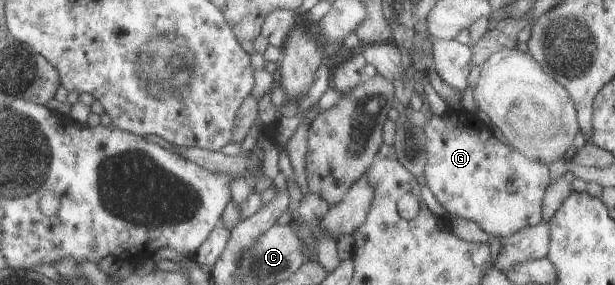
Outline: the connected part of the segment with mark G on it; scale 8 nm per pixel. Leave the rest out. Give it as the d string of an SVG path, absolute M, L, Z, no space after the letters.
M447 108L444 114L441 116L433 115L433 117L423 125L421 141L425 144L425 163L423 163L423 171L421 171L421 175L425 177L425 181L427 181L426 185L429 187L429 190L431 190L431 193L433 193L441 206L447 210L450 218L460 217L467 219L467 221L472 221L488 235L493 235L500 239L509 238L511 235L523 231L525 227L533 227L533 225L537 226L542 221L543 197L546 189L550 185L549 167L547 167L545 163L539 163L537 159L529 159L529 157L525 157L521 151L517 151L517 149L505 145L503 141L499 141L499 139L491 133L489 123L481 115L475 115L470 112L468 113L463 109L453 110L452 108Z

